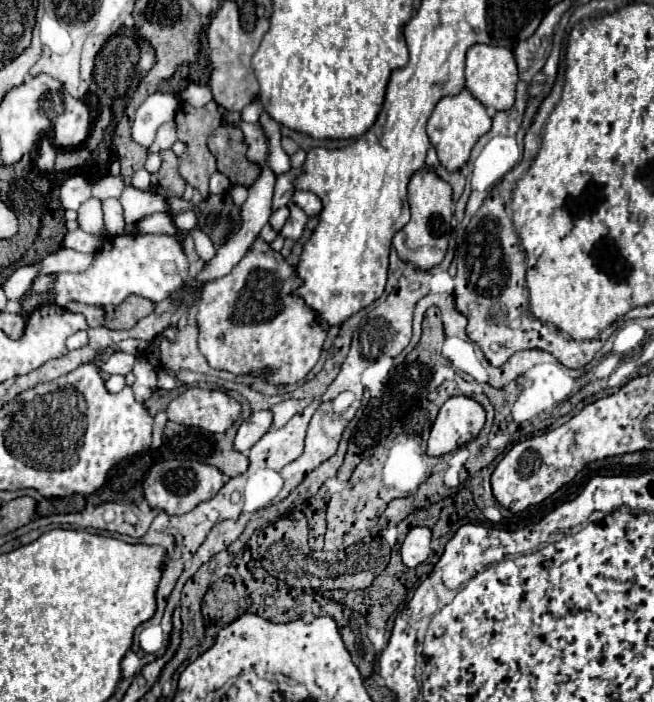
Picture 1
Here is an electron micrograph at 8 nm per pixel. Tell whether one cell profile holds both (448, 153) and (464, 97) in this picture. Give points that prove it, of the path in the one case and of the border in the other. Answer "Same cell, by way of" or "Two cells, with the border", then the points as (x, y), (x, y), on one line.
Same cell, by way of (446, 149), (446, 138)

